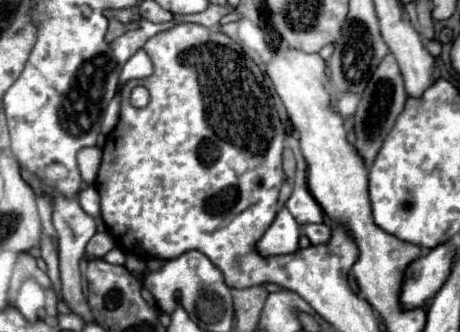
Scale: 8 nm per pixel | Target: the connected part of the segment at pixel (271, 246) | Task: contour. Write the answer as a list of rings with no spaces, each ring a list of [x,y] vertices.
[[[282,208],[272,226],[264,232],[260,242],[256,244],[256,248],[262,256],[290,254],[298,250],[298,240],[300,240],[300,226],[294,220],[294,216],[286,208]]]

